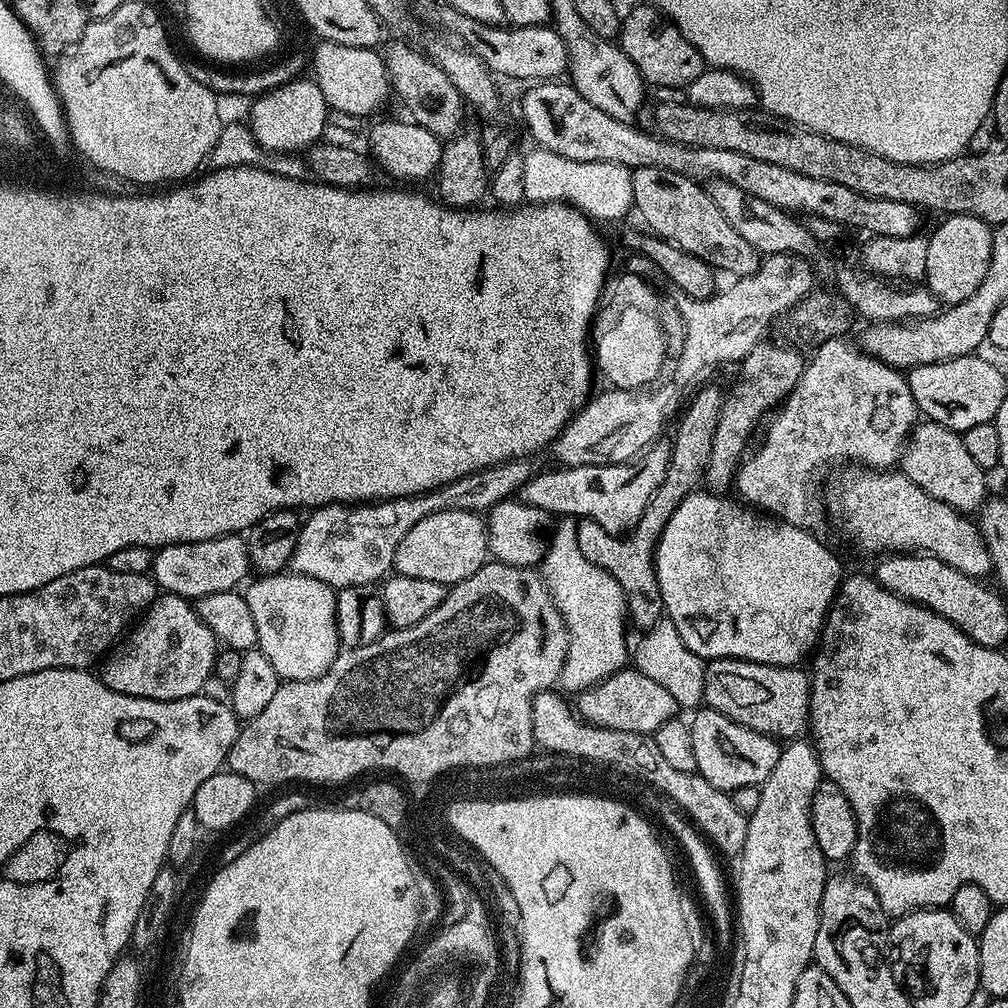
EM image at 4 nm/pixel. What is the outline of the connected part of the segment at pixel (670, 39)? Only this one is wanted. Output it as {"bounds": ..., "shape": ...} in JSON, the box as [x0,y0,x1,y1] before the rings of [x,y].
{"bounds":[618,2,706,89],"shape":[[[648,2],[623,13],[618,43],[626,58],[630,58],[630,62],[638,66],[640,77],[655,87],[674,86],[687,89],[688,84],[701,76],[706,67],[699,50],[676,29],[675,24],[660,9],[652,7]]]}

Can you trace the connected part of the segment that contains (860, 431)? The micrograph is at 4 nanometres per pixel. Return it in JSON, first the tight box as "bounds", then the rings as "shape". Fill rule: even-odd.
{"bounds":[734,338,918,528],"shape":[[[839,338],[819,345],[812,352],[816,353],[805,363],[804,373],[800,375],[800,381],[794,390],[771,413],[763,429],[764,437],[763,432],[759,437],[760,445],[758,440],[737,469],[734,486],[739,490],[739,499],[745,505],[783,520],[786,524],[808,528],[811,525],[812,511],[816,508],[816,483],[831,464],[855,462],[873,470],[888,470],[899,465],[904,446],[918,420],[918,409],[914,394],[910,394],[907,375],[901,369],[891,368],[886,362],[861,350],[853,341],[852,345],[848,340],[850,339]]]}

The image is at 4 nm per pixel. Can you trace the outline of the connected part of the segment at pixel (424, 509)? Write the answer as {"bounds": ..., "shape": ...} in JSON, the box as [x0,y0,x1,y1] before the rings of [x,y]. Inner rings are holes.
{"bounds":[290,458,537,590],"shape":[[[532,458],[504,460],[501,464],[491,464],[483,472],[471,472],[461,480],[444,484],[420,496],[356,502],[351,506],[326,504],[317,508],[309,515],[312,517],[300,525],[290,563],[291,571],[318,579],[335,590],[346,586],[375,585],[393,571],[398,542],[402,542],[402,538],[406,538],[406,534],[410,534],[410,530],[414,530],[422,518],[442,510],[487,513],[496,504],[515,497],[524,483],[537,475],[536,462]]]}

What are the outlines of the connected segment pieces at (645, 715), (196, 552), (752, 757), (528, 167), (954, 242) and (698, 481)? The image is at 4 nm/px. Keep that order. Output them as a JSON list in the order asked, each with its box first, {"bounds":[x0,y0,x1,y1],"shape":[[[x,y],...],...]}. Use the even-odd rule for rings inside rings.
[{"bounds":[574,666,678,736],"shape":[[[633,666],[622,667],[592,688],[585,688],[575,697],[574,707],[580,719],[587,724],[610,730],[626,730],[643,736],[656,733],[658,726],[678,716],[678,705],[667,687],[646,678]]]},{"bounds":[150,534,250,602],"shape":[[[240,534],[219,536],[202,542],[168,544],[152,557],[150,575],[165,593],[195,602],[206,594],[233,591],[236,583],[250,572],[248,545]]]},{"bounds":[690,707,781,794],"shape":[[[701,707],[695,715],[690,727],[694,738],[694,762],[700,776],[706,778],[710,786],[718,786],[718,790],[729,794],[735,788],[763,784],[770,770],[774,770],[774,762],[778,762],[781,745],[773,737],[750,730],[713,708]]]},{"bounds":[523,146,633,221],"shape":[[[539,146],[523,153],[524,200],[529,205],[541,202],[567,202],[583,210],[593,221],[620,220],[633,211],[632,169],[610,162],[574,162]]]},{"bounds":[926,214,993,306],"shape":[[[948,214],[932,236],[927,237],[926,287],[941,305],[951,306],[970,298],[978,286],[982,286],[982,278],[986,278],[986,270],[990,270],[990,250],[992,249],[993,225],[987,224],[977,216],[966,214]]]},{"bounds":[580,387,725,630],"shape":[[[699,387],[695,395],[687,401],[688,409],[676,428],[676,437],[670,440],[672,453],[666,478],[650,498],[636,527],[623,538],[595,526],[585,527],[588,529],[580,532],[582,554],[586,554],[592,564],[609,572],[618,582],[618,586],[622,586],[627,619],[631,627],[633,624],[640,630],[652,628],[665,615],[662,590],[658,586],[656,573],[656,544],[660,540],[662,530],[666,530],[666,522],[670,522],[671,515],[674,510],[678,510],[680,503],[705,483],[704,471],[708,469],[710,446],[714,444],[714,426],[718,426],[725,398],[723,391],[719,392],[718,389],[710,387]]]}]

